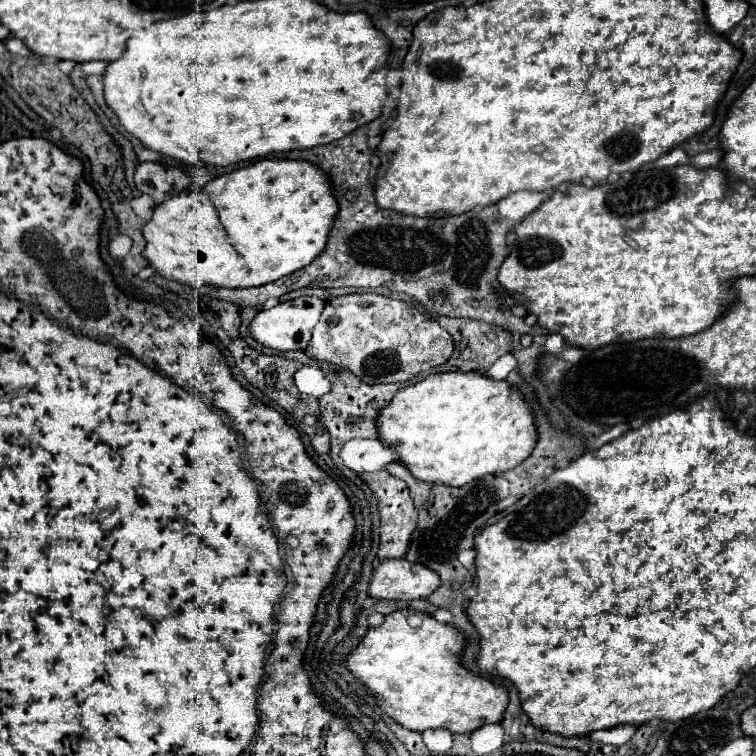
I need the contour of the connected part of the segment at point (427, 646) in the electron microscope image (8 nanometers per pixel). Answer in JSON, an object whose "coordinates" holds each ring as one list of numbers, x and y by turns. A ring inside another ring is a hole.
{"coordinates":[[398,610,384,618,382,626,370,628,358,648,350,654,346,666,348,670,366,686,366,690,378,700,380,708,392,716,400,726,416,732,428,728,446,728,454,734,470,734,476,728,502,722,504,710,508,706,508,690,484,676,478,676,462,666,460,654,466,646,464,632,450,624,438,622,434,616,418,610]]}

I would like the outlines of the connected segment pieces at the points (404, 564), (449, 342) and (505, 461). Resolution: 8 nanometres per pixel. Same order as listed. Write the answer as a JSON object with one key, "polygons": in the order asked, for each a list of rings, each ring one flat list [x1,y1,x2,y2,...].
{"polygons":[[[408,560,378,562,372,572,370,596,378,600,426,600,440,586,440,576]],[[374,292,330,298,306,348,310,358,348,368,366,384,406,382,442,366,454,352,454,338,438,320,422,314,414,304]],[[442,372,442,374,430,374,424,380,402,388,398,392,398,396,394,396,394,400,382,410,382,416,378,418,378,432,382,442,386,442,390,448,394,448,400,454,400,462,404,466,410,468,410,472,418,478,418,480,426,480,426,482,442,482,442,484,450,484,450,486,462,486,468,484,470,480,476,480,484,474,498,474,498,472,506,472,514,466,518,466,522,460,526,460,532,450,536,448,538,442,538,432,536,432,536,422,534,422,534,412,528,406,528,402,524,400,522,392,514,386,510,386,506,380,492,380,482,372]]]}

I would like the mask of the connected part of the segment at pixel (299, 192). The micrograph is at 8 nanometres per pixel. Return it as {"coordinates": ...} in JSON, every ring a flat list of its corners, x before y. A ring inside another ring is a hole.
{"coordinates":[[258,159,250,166,212,180,200,190,180,192,158,204,152,220,144,226,144,256,160,276,192,288,202,288,204,284,250,288,274,282,308,266,326,248,338,212,338,202,332,190,326,172,306,160]]}

